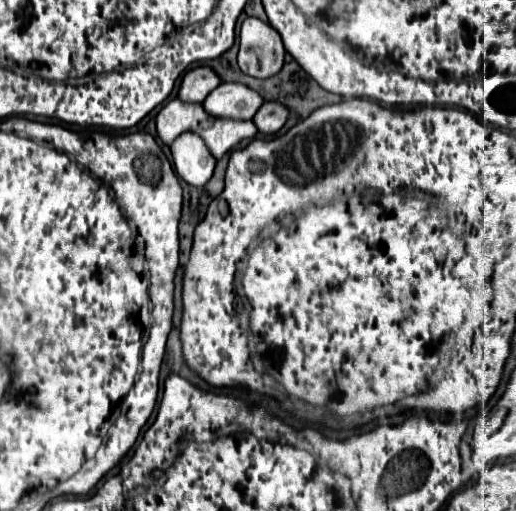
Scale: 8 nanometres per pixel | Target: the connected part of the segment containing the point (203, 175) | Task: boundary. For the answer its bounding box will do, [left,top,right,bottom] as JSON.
[170,131,216,187]

